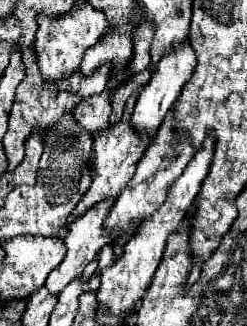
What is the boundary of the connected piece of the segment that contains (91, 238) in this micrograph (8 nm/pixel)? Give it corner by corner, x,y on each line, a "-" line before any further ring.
98,203
98,205
94,205
90,211
86,211
82,217
78,217
78,219
74,221
74,227
70,227
70,231
66,231
66,235
64,235
64,245
66,245
68,251
66,251
64,261
48,275
48,279
46,279
46,283
44,283
44,287
48,289
48,293
58,295
68,283
72,283
72,281
84,271
84,267
94,259
94,255
96,255
106,243
110,243
110,237
102,231
102,223
104,223
104,219
106,219
110,207
112,207
112,203

